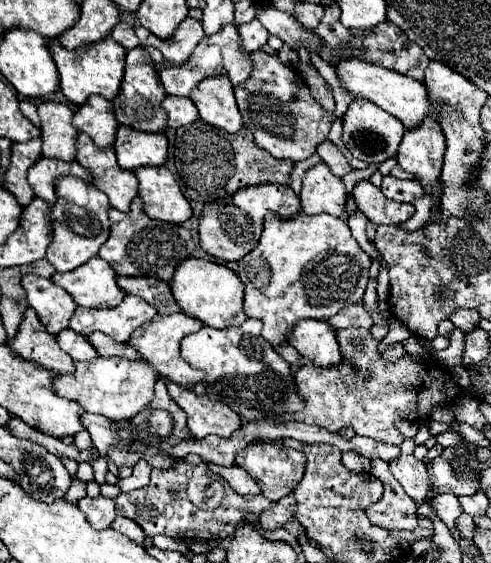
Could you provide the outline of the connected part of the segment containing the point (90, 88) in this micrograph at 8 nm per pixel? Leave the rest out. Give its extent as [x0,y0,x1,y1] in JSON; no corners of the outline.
[50,38,126,106]

